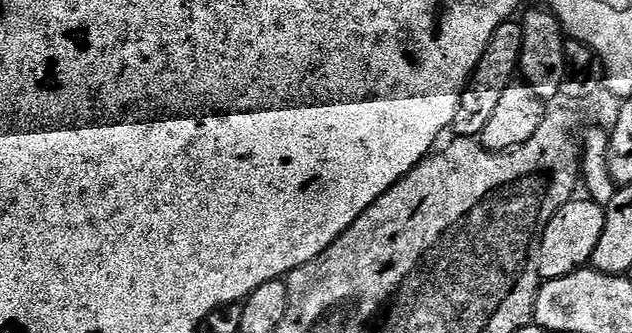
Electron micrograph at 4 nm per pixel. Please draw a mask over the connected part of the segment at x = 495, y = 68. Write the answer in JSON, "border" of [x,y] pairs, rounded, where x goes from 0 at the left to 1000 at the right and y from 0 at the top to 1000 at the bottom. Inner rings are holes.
{"border":[[[818,63],[791,72],[791,84],[778,96],[778,120],[772,120],[772,144],[766,144],[766,168],[759,168],[759,192],[753,192],[748,228],[737,249],[737,273],[728,288],[715,381],[723,411],[755,417],[766,396],[772,360],[778,360],[778,345],[791,315],[791,288],[797,288],[797,264],[804,264],[815,243],[824,141],[826,84]]]}

